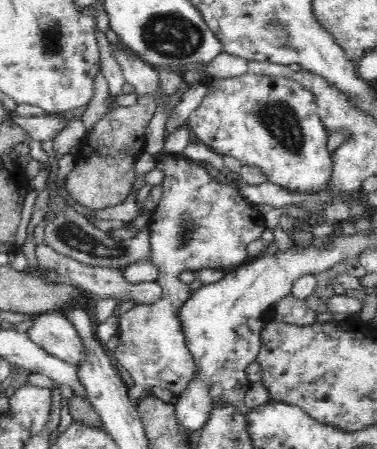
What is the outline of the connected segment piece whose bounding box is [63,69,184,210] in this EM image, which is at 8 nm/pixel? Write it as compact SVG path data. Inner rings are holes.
M158 69L160 84L153 94L137 94L136 102L130 106L112 106L106 116L94 124L92 134L85 136L75 155L75 167L67 175L64 188L78 204L90 210L102 210L116 206L126 200L134 184L134 164L144 152L144 138L150 118L159 106L158 100L164 95L172 96L180 83L184 82L180 72Z

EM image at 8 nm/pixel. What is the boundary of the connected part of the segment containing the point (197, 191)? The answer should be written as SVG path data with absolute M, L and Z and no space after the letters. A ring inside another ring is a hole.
M159 153L155 156L156 168L164 173L162 195L152 218L149 222L151 234L151 249L153 264L158 267L157 283L162 287L162 296L158 302L147 305L136 305L121 315L119 320L119 342L115 349L115 359L132 376L134 386L129 389L128 395L132 405L136 407L140 400L151 393L152 388L164 388L180 396L184 390L196 382L199 377L200 366L188 347L187 336L184 333L184 322L180 317L183 304L190 298L189 285L178 277L184 270L200 270L203 268L231 269L245 264L248 261L246 247L250 242L258 240L266 230L263 214L257 206L250 204L238 188L228 187L210 175L204 161L195 161L180 155Z

